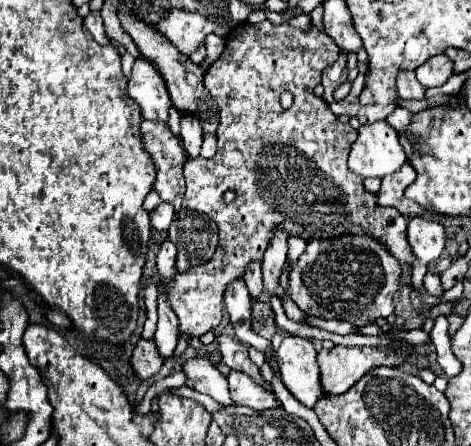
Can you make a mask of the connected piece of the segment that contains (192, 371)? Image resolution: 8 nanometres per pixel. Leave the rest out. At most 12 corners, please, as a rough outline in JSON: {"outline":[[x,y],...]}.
{"outline":[[207,358],[183,364],[187,386],[233,404],[227,376]]}

